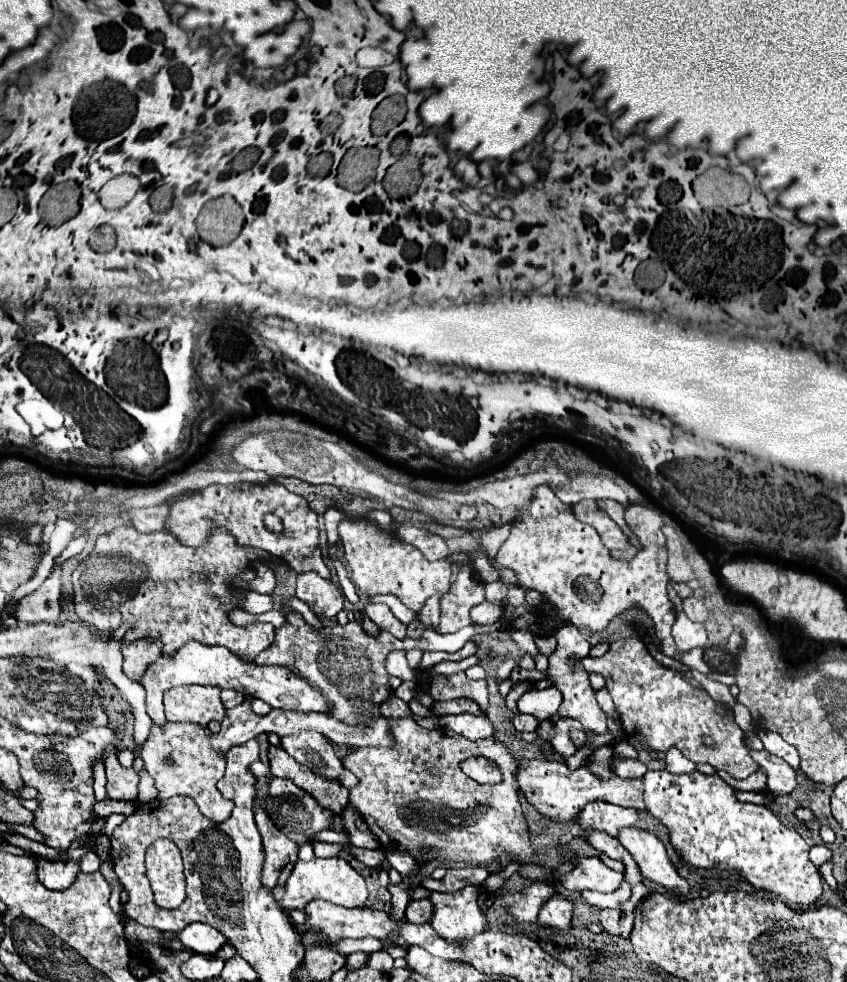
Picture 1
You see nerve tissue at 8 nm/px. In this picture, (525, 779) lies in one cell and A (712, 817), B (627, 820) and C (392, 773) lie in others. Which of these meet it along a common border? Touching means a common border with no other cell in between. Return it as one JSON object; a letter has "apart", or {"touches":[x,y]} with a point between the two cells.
{"A":{"touches":[642,794]},"B":{"touches":[608,802]},"C":{"touches":[515,780]}}

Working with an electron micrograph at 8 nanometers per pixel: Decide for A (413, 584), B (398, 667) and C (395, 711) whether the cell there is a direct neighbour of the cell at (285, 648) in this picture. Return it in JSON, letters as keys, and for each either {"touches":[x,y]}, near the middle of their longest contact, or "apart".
{"A":{"touches":[417,639]},"B":{"touches":[387,656]},"C":{"touches":[382,704]}}

